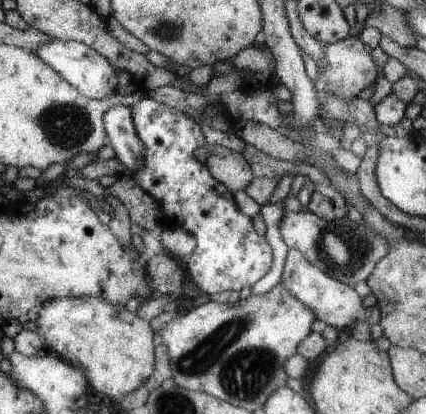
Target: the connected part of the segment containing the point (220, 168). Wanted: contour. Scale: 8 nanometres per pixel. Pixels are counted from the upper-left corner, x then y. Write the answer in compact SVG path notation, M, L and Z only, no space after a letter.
M220 144L204 145L209 150L208 164L209 171L220 184L225 185L233 194L236 191L244 190L254 178L251 171L252 166L245 160L242 153L225 148Z

